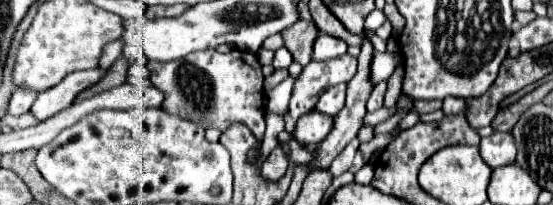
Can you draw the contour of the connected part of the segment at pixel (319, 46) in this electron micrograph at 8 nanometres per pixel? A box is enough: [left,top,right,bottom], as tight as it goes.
[312,34,346,60]

